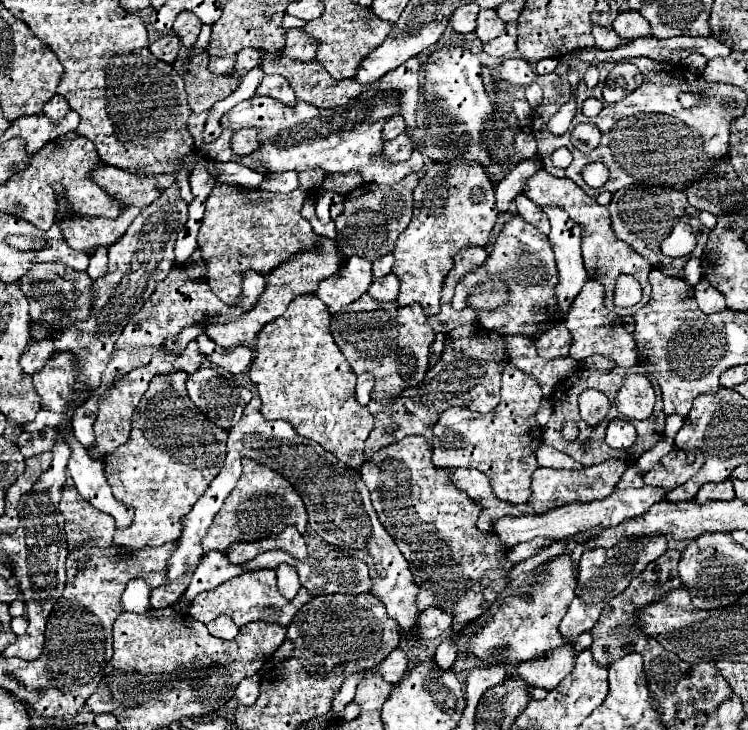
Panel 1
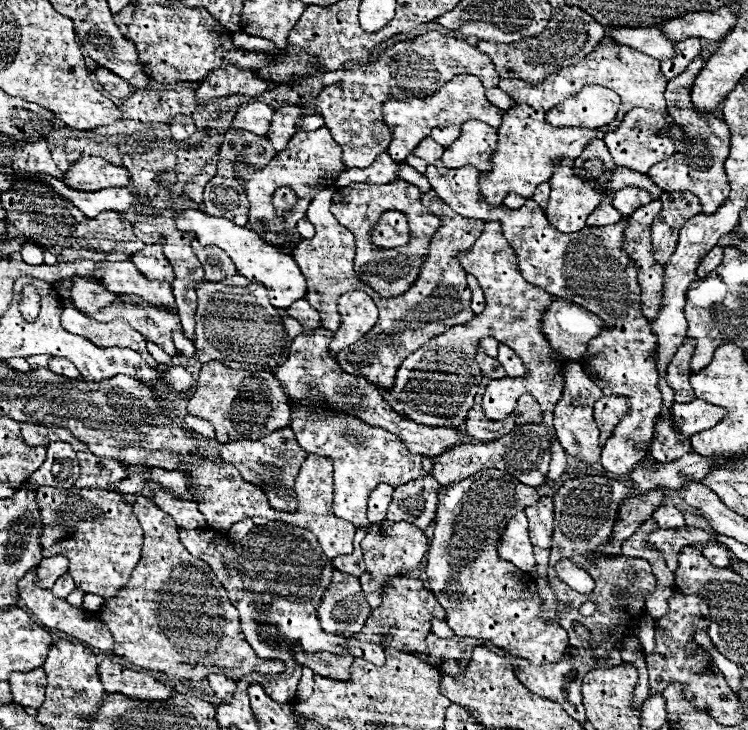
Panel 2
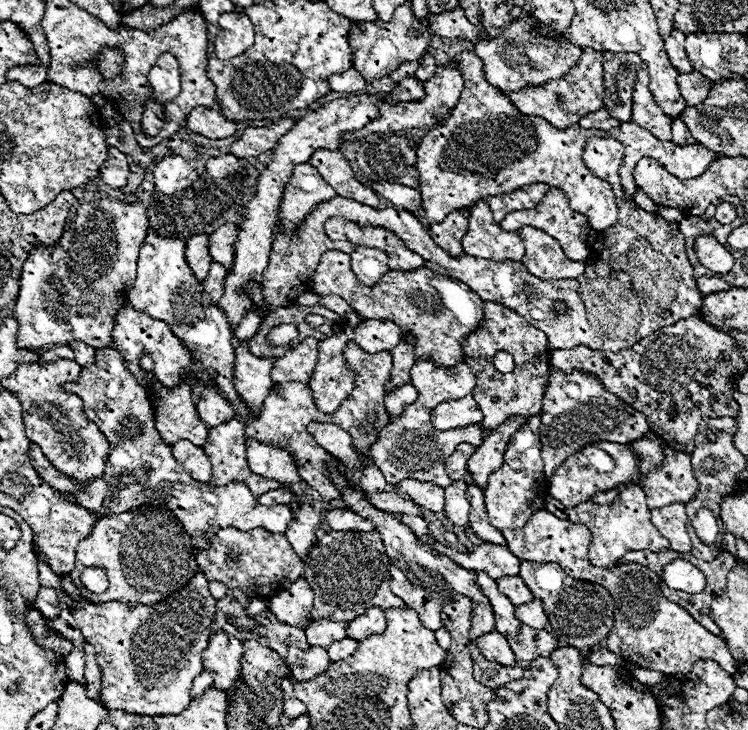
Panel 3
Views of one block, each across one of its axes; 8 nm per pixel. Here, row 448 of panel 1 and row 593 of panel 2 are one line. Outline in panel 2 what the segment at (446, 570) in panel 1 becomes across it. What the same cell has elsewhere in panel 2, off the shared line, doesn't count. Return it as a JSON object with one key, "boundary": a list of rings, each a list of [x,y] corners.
{"boundary":[[[394,576],[382,584],[382,604],[372,610],[370,618],[366,620],[360,634],[354,638],[361,642],[379,644],[382,648],[398,648],[406,654],[422,654],[426,652],[426,636],[432,630],[432,620],[446,620],[444,608],[438,600],[424,588],[422,580]]]}

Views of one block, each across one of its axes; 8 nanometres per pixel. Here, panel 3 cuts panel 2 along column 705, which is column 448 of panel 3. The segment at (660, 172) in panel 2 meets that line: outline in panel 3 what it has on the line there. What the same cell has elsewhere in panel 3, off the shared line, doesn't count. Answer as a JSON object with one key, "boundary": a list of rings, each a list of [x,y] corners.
{"boundary":[[[474,50],[456,54],[450,64],[458,68],[464,78],[460,100],[444,122],[448,130],[440,132],[450,136],[438,138],[434,136],[438,132],[432,132],[430,138],[428,132],[416,150],[422,208],[430,224],[444,220],[460,206],[472,206],[482,196],[508,194],[520,186],[538,182],[560,186],[568,196],[570,208],[586,214],[594,230],[606,230],[616,224],[618,206],[610,184],[596,178],[582,162],[586,138],[602,136],[600,130],[586,130],[580,124],[558,130],[540,116],[522,114],[508,96],[486,82],[482,60],[478,60]]]}

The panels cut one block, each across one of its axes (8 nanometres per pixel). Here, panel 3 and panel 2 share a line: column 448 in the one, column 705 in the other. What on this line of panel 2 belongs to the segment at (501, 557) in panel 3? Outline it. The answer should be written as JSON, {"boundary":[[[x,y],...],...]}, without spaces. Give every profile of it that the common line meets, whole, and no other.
{"boundary":[[[710,542],[708,546],[704,546],[702,554],[704,554],[706,560],[710,560],[710,564],[714,564],[716,568],[728,568],[730,562],[732,562],[730,552],[728,552],[724,546],[716,544],[716,542]]]}

